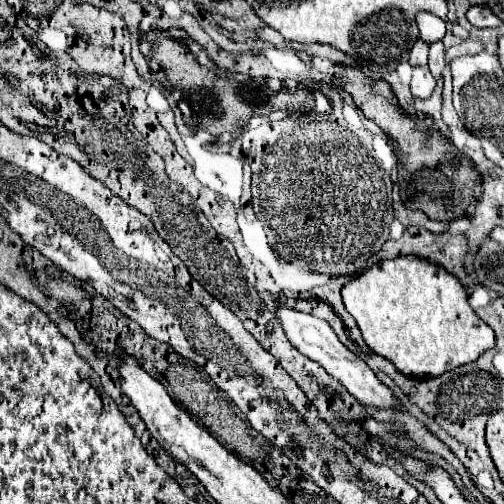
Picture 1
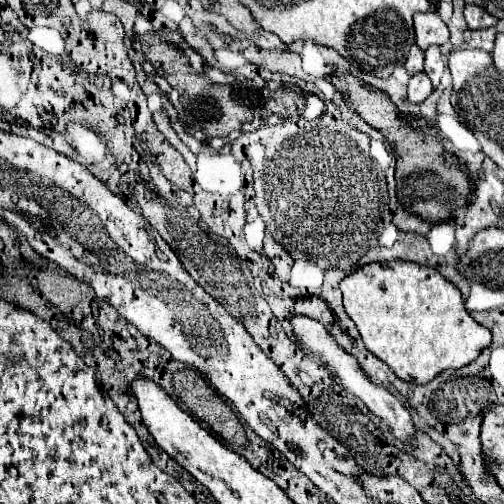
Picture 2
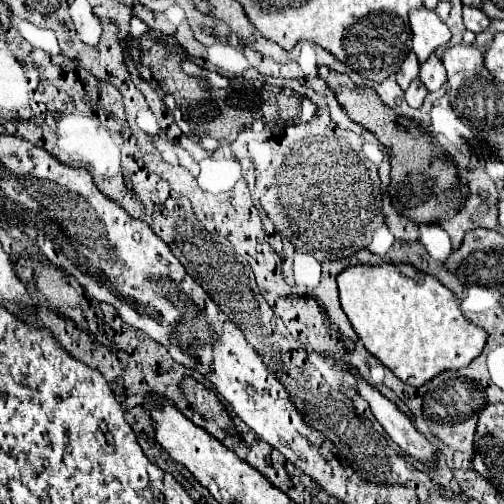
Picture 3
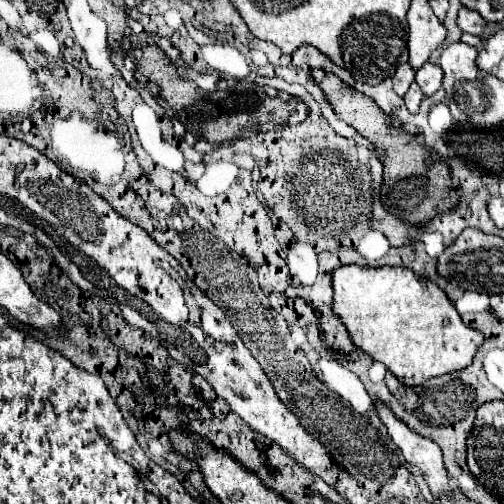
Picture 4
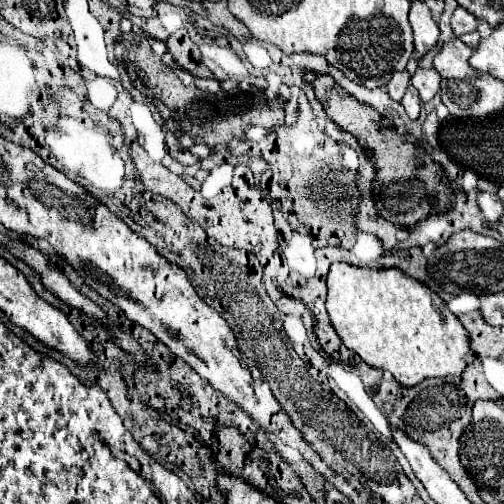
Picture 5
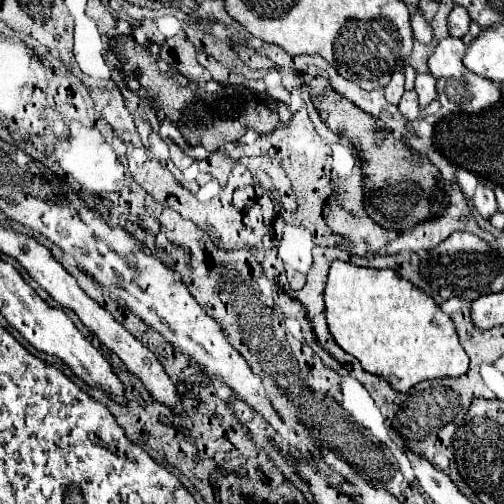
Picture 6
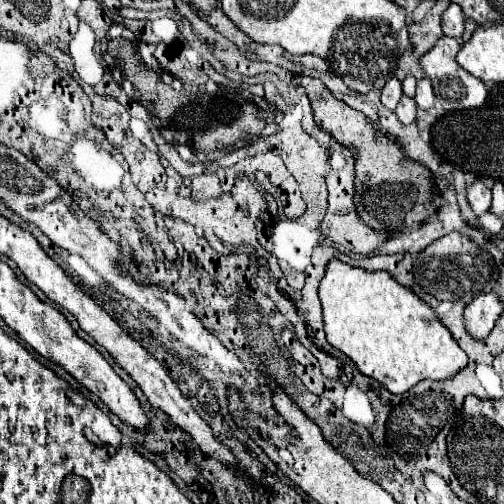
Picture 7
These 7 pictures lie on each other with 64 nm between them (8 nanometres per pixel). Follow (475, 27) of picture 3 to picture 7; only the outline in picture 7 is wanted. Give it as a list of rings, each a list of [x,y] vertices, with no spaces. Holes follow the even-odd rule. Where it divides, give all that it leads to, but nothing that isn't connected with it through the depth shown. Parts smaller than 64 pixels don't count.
[[[450,4],[444,12],[442,12],[442,32],[446,36],[452,36],[452,38],[462,38],[462,32],[464,32],[464,12],[460,10],[458,4]]]

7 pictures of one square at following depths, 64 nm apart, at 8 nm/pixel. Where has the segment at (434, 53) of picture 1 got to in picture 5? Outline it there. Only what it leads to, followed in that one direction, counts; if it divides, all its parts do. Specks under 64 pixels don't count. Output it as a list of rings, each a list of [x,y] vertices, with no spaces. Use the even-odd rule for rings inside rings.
[[[418,68],[416,74],[412,76],[412,86],[418,90],[420,100],[422,102],[428,102],[440,90],[440,76],[436,76],[436,70],[434,68],[428,68],[428,70]]]

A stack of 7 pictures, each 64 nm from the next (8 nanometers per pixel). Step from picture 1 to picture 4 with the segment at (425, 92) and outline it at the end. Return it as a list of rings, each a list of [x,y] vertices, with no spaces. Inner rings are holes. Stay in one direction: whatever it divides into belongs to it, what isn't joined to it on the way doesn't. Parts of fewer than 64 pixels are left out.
[[[412,84],[412,86],[408,88],[408,92],[404,94],[404,102],[406,102],[406,108],[408,108],[410,114],[416,114],[416,112],[418,112],[422,98],[424,98],[424,94],[420,92],[420,88],[418,88],[416,84]]]

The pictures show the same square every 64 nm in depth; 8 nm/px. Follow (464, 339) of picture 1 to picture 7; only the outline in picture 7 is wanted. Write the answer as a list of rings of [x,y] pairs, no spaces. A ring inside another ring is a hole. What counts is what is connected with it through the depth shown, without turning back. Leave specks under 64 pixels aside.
[[[330,260],[318,288],[324,310],[326,340],[344,352],[358,370],[380,382],[392,394],[404,394],[420,380],[448,380],[468,358],[410,288],[400,286],[388,272],[366,272],[340,260]]]

